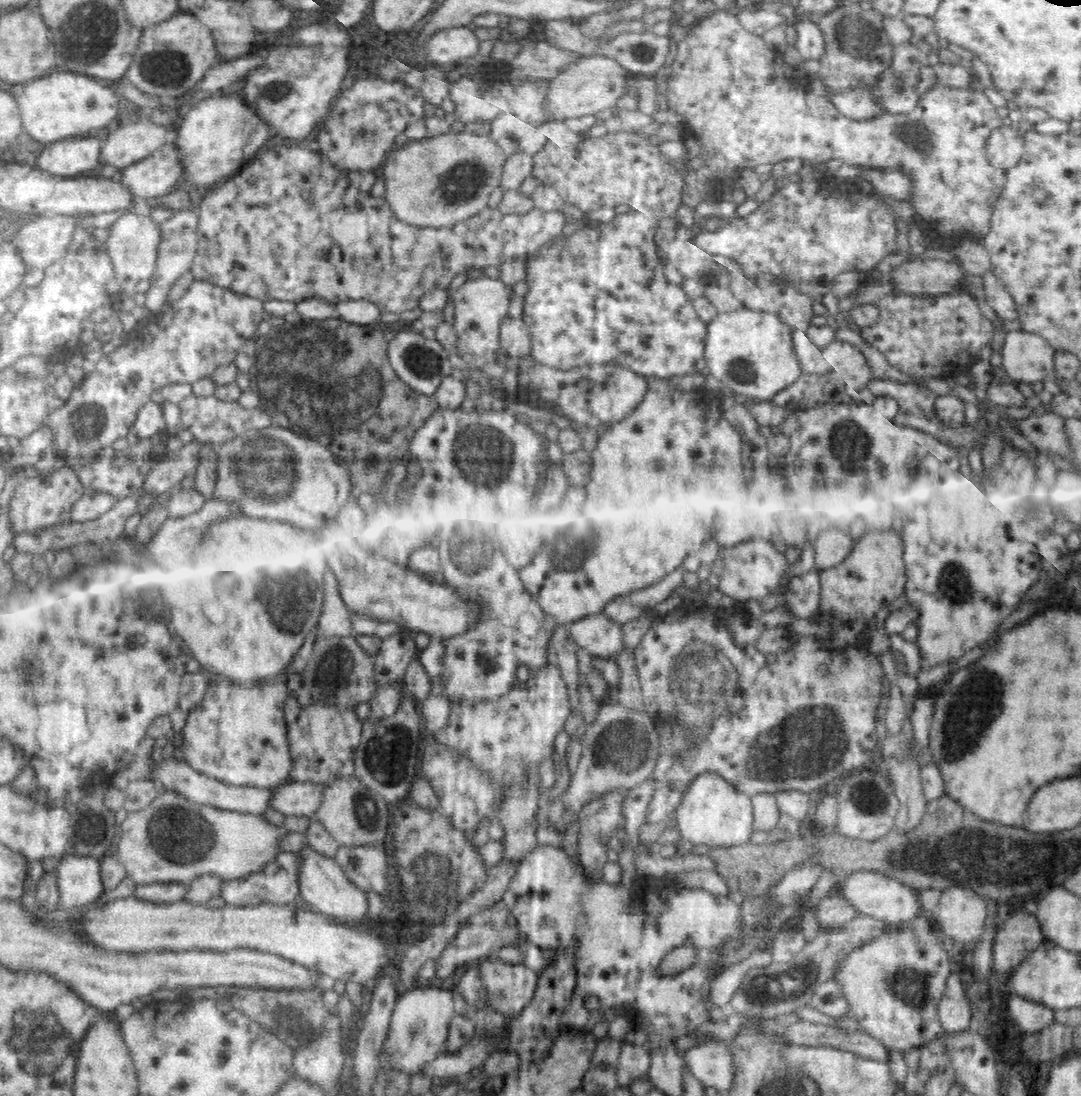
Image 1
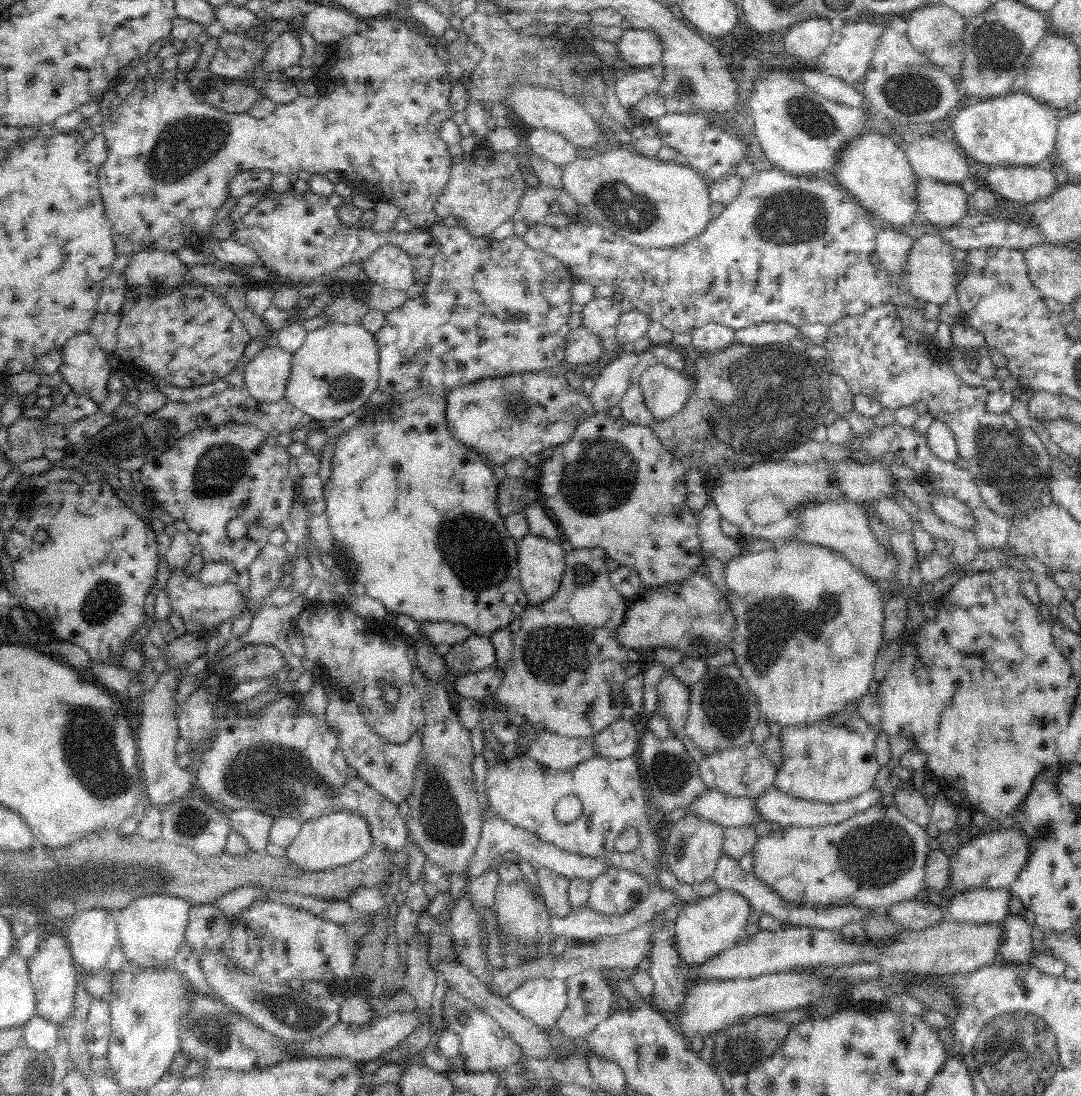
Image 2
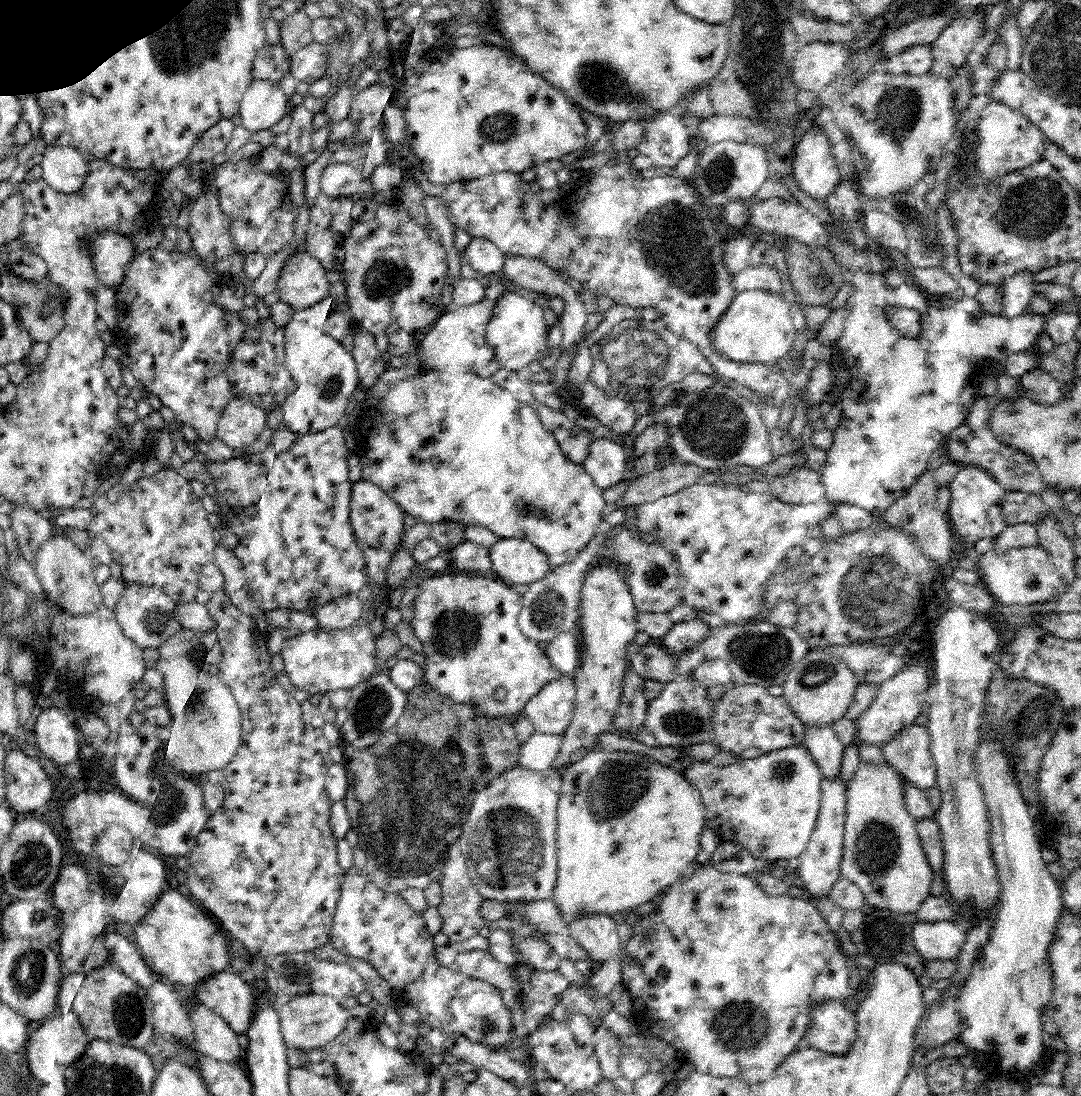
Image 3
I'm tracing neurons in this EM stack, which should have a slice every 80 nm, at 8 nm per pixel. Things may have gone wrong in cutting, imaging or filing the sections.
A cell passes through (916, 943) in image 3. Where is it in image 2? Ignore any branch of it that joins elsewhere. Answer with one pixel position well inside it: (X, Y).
(979, 907)

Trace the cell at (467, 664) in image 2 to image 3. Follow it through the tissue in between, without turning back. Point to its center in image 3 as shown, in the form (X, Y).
(606, 461)

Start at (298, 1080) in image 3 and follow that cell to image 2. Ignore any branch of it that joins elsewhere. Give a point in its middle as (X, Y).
(1059, 273)

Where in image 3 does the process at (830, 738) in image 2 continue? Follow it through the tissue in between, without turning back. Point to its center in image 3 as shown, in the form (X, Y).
(773, 801)

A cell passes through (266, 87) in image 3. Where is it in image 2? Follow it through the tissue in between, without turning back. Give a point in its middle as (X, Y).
(85, 367)

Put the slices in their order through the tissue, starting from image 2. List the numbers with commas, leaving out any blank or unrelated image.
2, 1, 3

